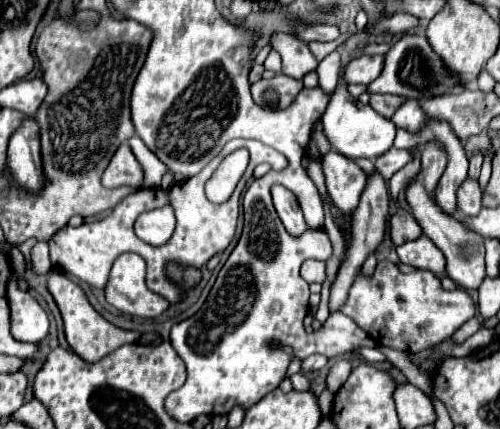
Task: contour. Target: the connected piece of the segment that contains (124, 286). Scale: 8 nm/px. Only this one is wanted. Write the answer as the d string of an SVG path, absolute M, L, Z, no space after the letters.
M121 254L105 288L107 302L121 312L139 318L157 318L169 302L145 286L145 260L139 254Z

